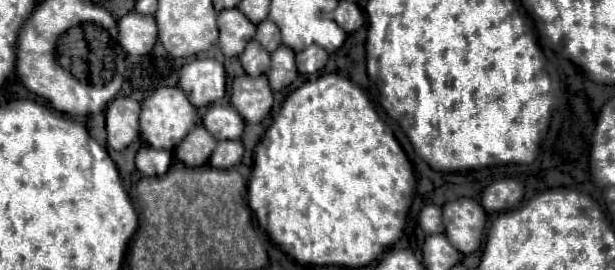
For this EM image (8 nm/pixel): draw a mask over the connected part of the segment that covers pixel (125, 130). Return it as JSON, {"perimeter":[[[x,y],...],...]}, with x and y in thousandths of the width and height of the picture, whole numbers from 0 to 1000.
{"perimeter":[[[187,363],[174,400],[174,533],[184,556],[207,548],[226,504],[226,378]]]}

